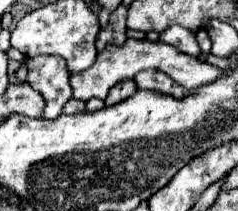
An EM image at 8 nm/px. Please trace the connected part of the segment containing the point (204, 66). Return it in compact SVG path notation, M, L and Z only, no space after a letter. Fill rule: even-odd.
M128 39L124 45L106 45L98 55L96 55L96 61L92 63L92 67L84 69L82 73L76 73L76 75L70 75L70 85L74 89L74 99L80 99L80 101L88 101L92 97L96 99L106 99L108 91L120 83L120 79L134 79L134 75L138 71L144 71L144 69L158 69L166 75L170 75L174 81L178 81L186 91L192 91L192 89L198 89L210 81L214 81L216 77L222 75L222 69L210 65L210 63L202 63L198 61L196 57L190 57L190 55L184 55L180 51L176 51L174 47L168 47L160 41L152 43L148 39Z

